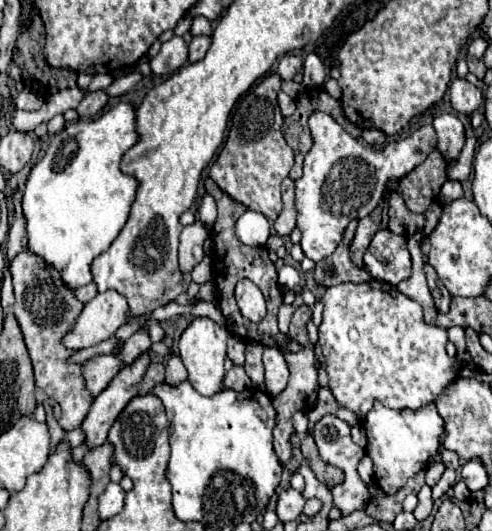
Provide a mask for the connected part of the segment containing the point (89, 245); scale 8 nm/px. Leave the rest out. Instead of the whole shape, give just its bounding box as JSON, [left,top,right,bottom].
[23,102,139,288]

